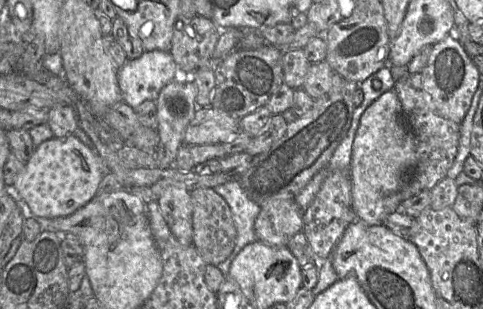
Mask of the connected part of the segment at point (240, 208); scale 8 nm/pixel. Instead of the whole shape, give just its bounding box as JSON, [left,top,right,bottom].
[213,177,261,278]

